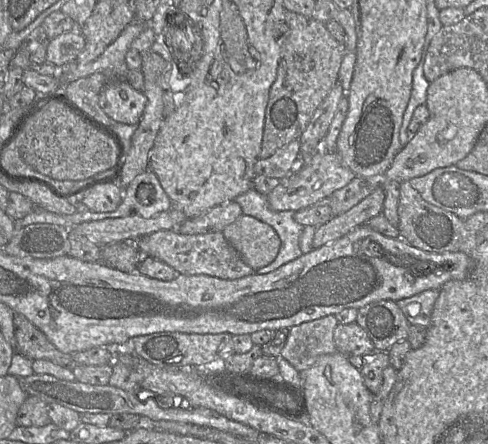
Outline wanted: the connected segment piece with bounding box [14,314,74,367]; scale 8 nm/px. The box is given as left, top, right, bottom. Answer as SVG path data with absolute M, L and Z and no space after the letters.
M14 316L16 351L32 361L46 359L62 367L72 367L73 354L59 351L25 316Z

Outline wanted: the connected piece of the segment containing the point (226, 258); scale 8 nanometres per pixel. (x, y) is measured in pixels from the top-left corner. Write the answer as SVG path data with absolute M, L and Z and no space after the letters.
M160 230L145 235L133 242L143 256L154 257L168 266L173 267L178 274L198 275L205 274L222 279L238 279L254 273L240 257L236 249L225 239L221 232L210 232L203 234L182 234L175 230Z

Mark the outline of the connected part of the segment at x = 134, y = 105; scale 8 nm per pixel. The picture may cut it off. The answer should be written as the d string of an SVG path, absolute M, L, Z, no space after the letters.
M125 80L107 83L99 94L99 106L111 119L119 123L137 125L143 115L147 98Z

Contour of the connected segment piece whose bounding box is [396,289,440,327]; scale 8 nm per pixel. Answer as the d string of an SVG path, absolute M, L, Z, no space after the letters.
M438 289L425 290L409 298L396 301L396 303L410 324L429 327L439 291Z

